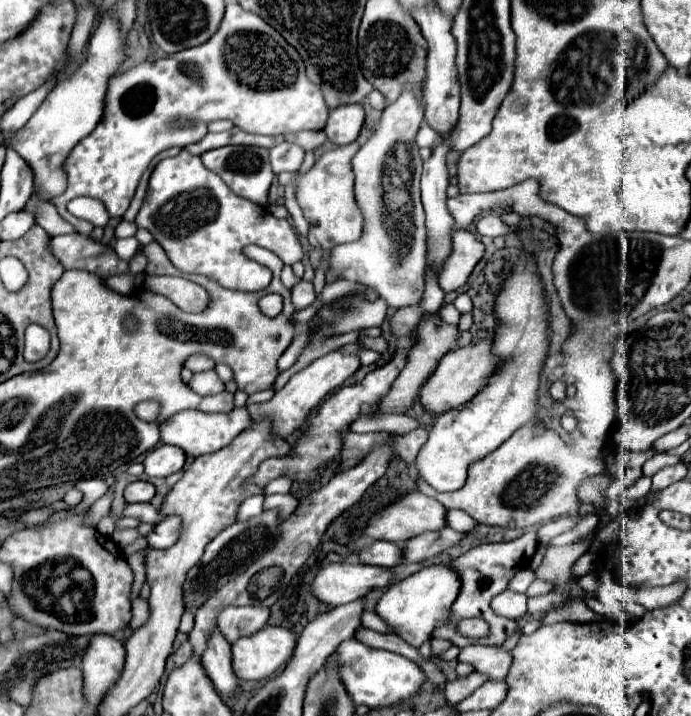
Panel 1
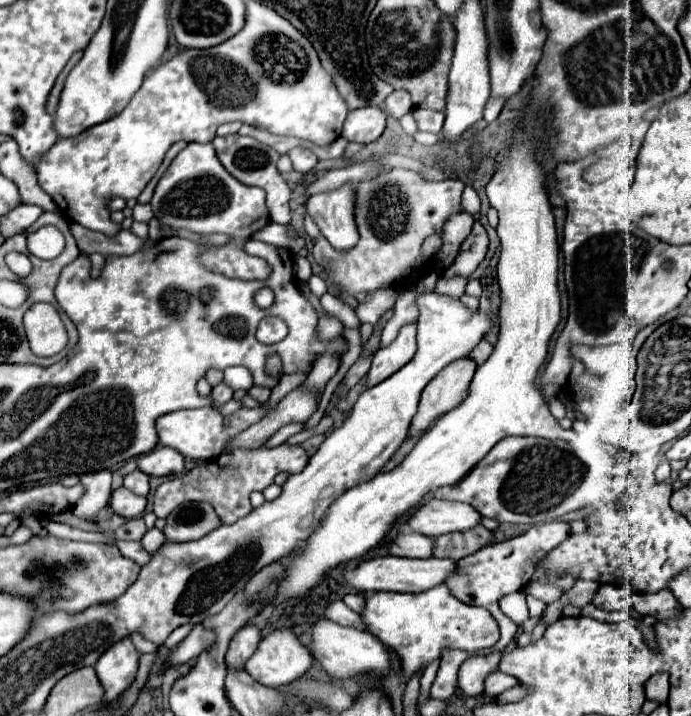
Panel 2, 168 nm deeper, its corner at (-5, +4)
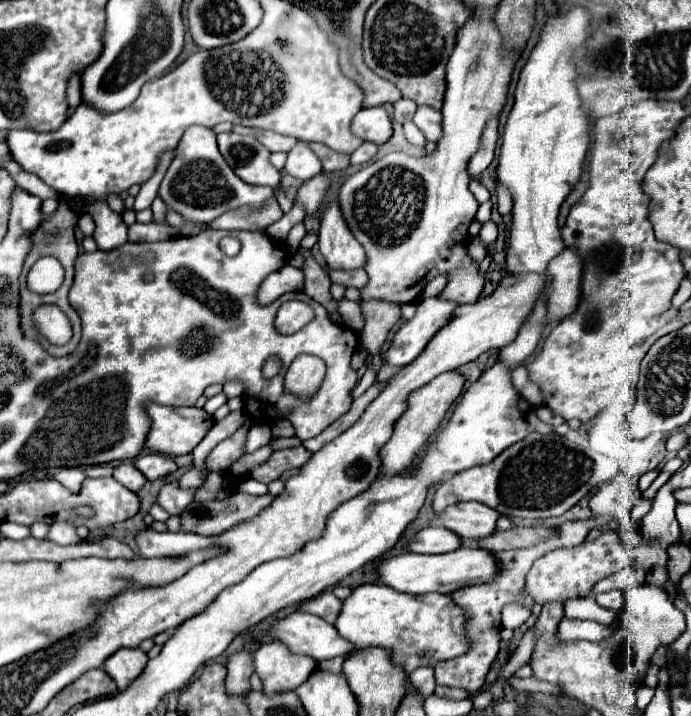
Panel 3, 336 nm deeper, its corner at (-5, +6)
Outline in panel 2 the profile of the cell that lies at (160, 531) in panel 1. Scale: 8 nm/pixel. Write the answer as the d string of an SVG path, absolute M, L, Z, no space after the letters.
M182 503L168 515L164 535L172 543L186 543L208 535L218 525L218 517L208 503Z

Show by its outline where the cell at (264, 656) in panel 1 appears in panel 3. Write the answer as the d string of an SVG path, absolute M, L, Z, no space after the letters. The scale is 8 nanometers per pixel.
M280 641L264 643L254 655L266 695L294 691L306 681L316 665L316 661L306 655L290 653Z

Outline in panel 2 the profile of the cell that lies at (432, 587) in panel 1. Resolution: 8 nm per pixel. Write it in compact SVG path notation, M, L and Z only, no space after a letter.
M440 583L422 593L372 593L372 597L366 597L366 607L360 617L372 635L376 635L382 643L400 655L402 669L408 677L412 677L420 665L438 659L444 647L474 653L478 649L492 647L500 637L494 617L482 607L460 603L450 593L446 583Z

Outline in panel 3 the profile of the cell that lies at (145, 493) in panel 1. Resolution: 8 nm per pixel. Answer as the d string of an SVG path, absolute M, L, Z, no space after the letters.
M120 463L118 467L114 467L112 477L130 491L138 491L146 483L146 477L142 477L142 473L132 463Z

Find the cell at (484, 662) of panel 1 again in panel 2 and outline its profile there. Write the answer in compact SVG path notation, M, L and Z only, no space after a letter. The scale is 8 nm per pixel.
M496 669L496 671L492 671L492 673L486 677L484 695L488 695L488 697L494 699L494 697L500 695L502 691L506 691L516 685L518 685L518 679L514 679L513 676L502 673L502 671Z

